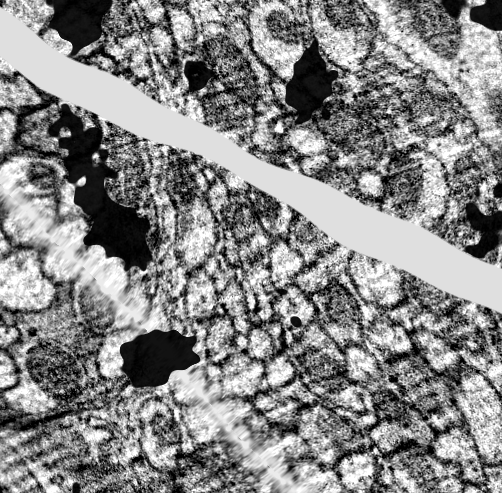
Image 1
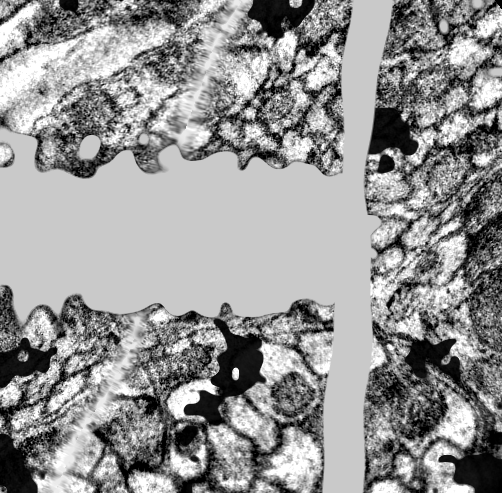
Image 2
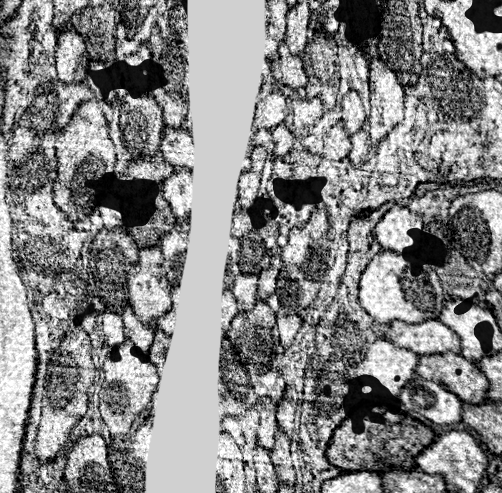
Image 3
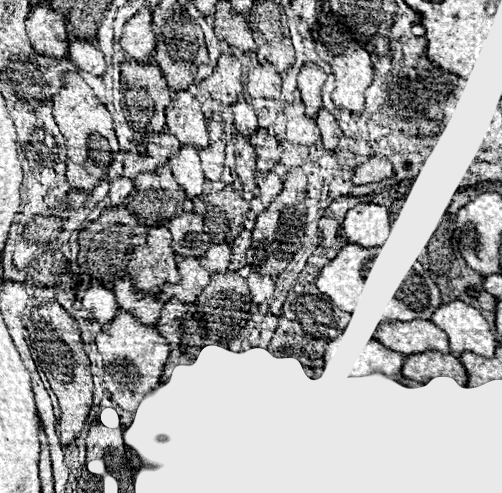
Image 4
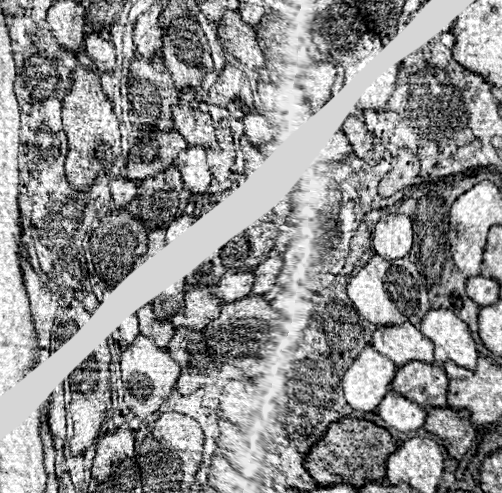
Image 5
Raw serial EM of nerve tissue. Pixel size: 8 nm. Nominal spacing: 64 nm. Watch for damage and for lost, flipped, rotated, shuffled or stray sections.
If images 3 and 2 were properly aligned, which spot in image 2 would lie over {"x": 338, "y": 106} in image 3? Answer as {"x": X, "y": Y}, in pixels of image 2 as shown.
{"x": 422, "y": 211}

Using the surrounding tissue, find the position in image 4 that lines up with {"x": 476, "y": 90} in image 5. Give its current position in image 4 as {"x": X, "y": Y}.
{"x": 444, "y": 94}

